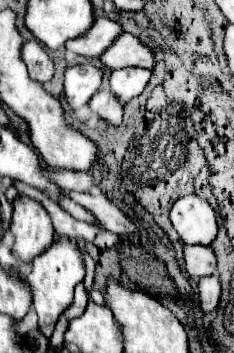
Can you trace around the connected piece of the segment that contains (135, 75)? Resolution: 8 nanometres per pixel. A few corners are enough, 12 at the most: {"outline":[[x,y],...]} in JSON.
{"outline":[[114,70],[110,90],[128,102],[144,92],[152,70]]}

